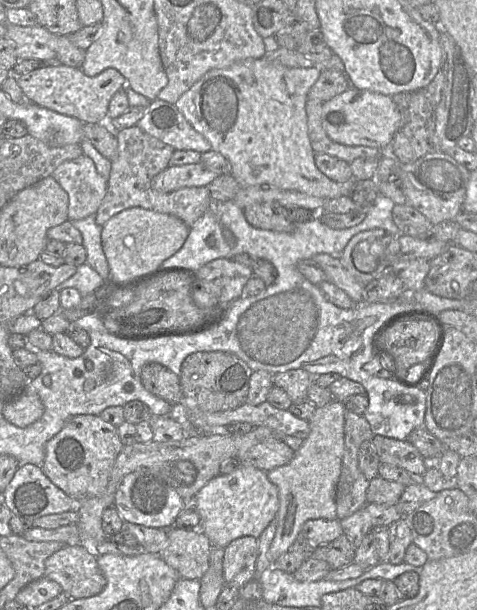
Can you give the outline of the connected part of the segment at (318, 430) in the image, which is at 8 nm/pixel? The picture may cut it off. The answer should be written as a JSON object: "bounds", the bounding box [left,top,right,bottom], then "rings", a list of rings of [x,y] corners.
{"bounds":[267,400,345,563],"rings":[[[336,400],[316,408],[308,420],[310,432],[293,459],[267,472],[268,479],[278,488],[279,497],[277,527],[269,549],[272,563],[290,550],[306,521],[337,519],[335,496],[344,452],[345,411],[344,402]]]}

